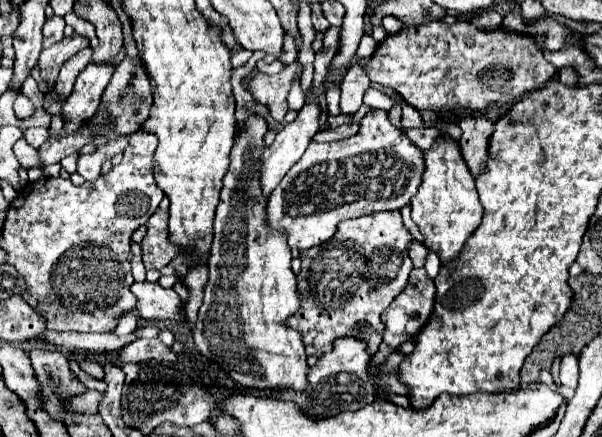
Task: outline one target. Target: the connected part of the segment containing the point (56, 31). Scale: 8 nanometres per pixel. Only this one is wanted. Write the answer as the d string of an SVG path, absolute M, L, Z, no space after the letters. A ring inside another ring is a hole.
M52 16L52 18L48 18L46 20L46 24L44 24L44 48L50 48L52 44L56 44L56 42L60 42L62 38L64 38L64 18L60 18L60 16Z

